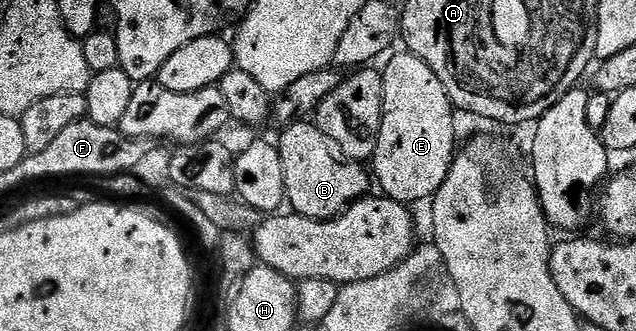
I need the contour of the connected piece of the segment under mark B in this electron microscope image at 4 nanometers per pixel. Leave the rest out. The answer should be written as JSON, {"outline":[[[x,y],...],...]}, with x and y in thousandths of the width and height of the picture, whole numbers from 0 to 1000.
{"outline":[[[483,363],[467,366],[442,402],[447,405],[442,408],[440,426],[437,423],[437,447],[443,480],[447,592],[451,616],[459,616],[458,640],[464,653],[516,668],[522,656],[533,656],[542,631],[580,580],[580,514],[571,495],[530,480],[516,417],[495,375]]]}

